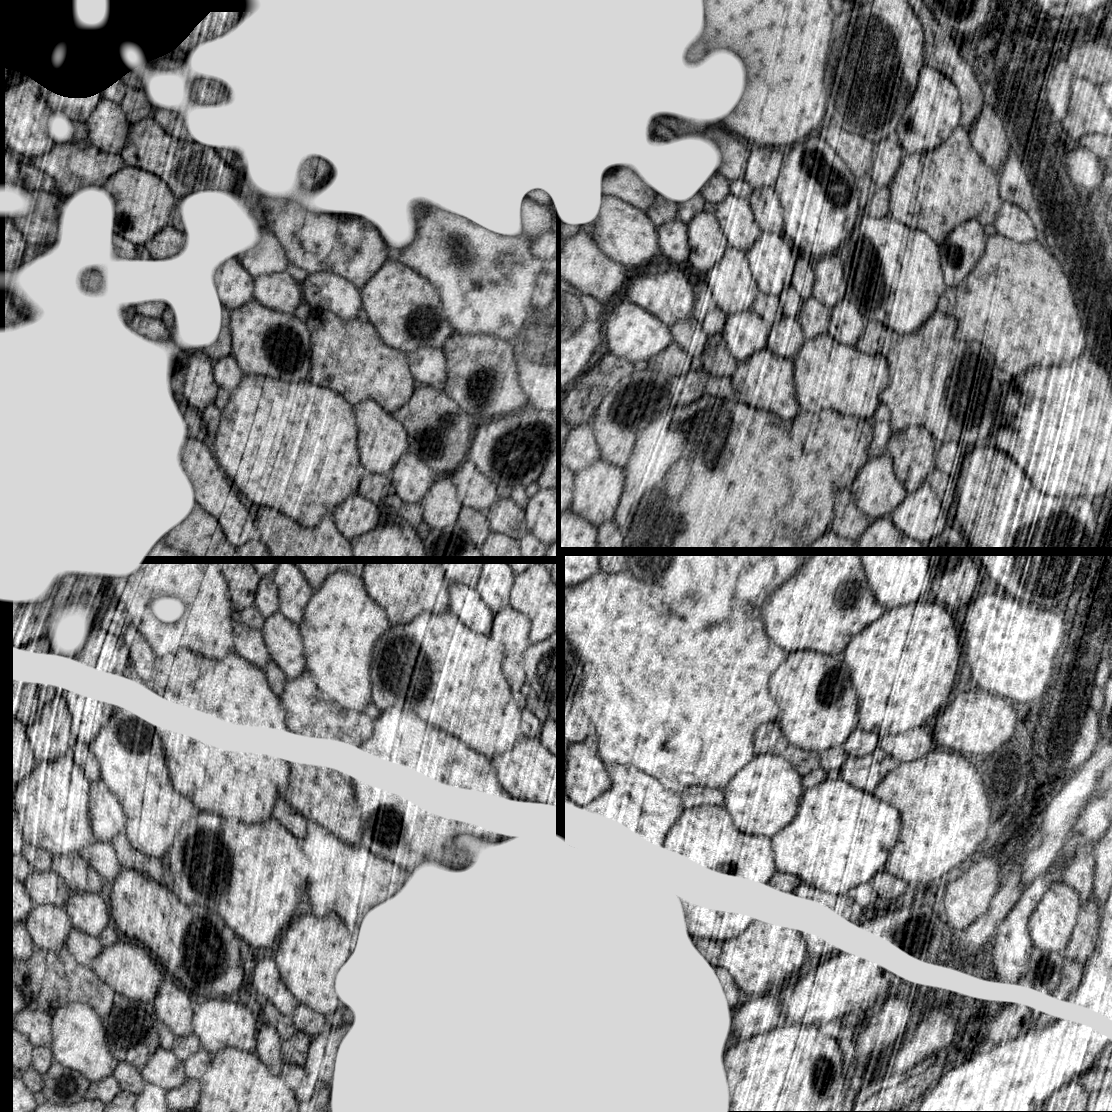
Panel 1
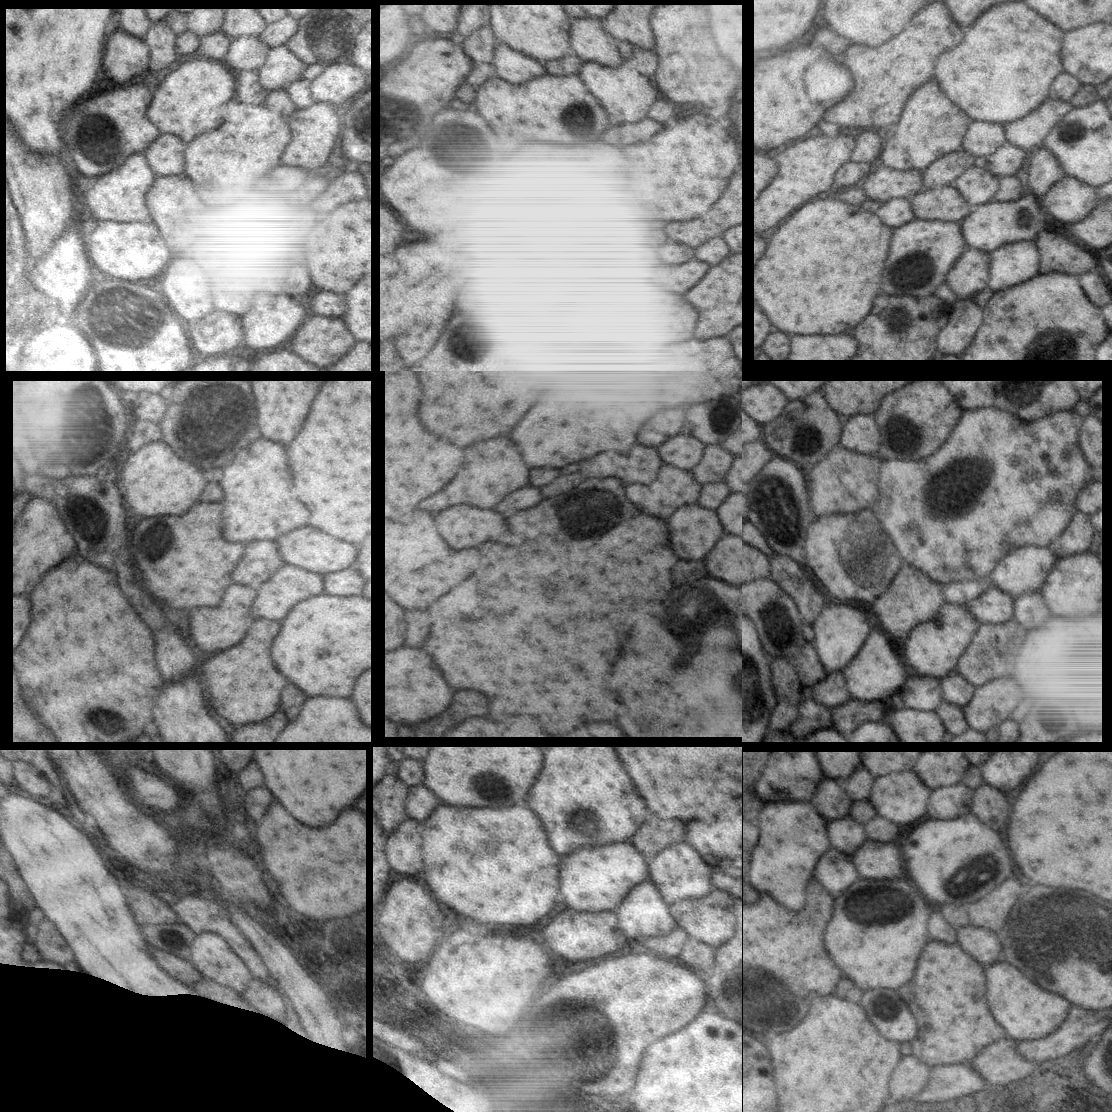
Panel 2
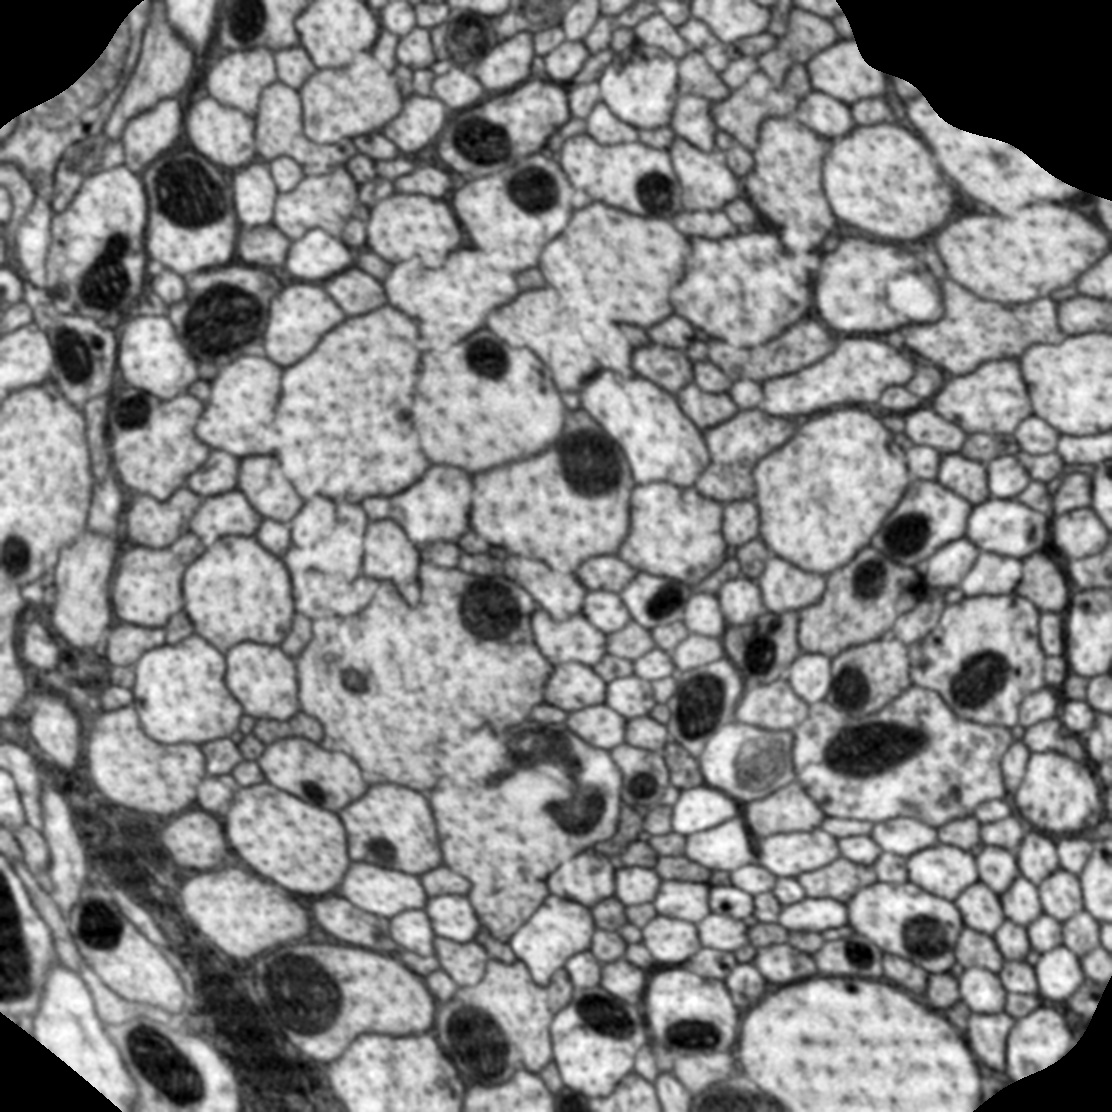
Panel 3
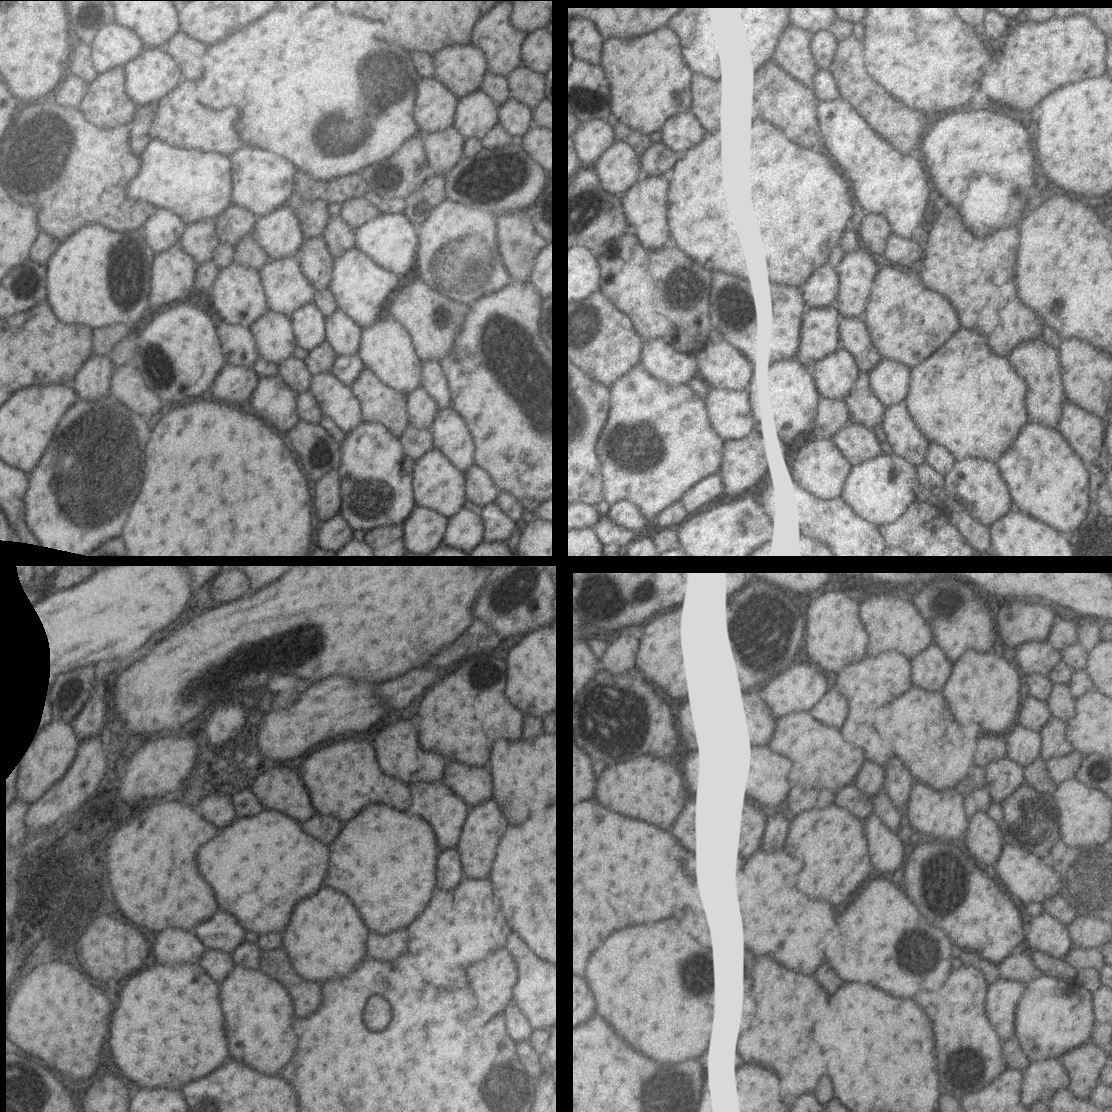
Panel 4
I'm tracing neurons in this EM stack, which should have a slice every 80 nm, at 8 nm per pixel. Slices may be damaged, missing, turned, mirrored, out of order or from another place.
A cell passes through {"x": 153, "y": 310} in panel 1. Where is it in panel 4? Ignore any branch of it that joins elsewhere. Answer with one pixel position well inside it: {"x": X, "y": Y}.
{"x": 888, "y": 378}

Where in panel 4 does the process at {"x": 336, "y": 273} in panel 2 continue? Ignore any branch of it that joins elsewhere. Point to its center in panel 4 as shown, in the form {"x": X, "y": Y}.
{"x": 832, "y": 843}

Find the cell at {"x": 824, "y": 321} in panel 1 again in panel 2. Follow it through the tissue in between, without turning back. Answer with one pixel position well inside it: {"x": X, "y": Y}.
{"x": 846, "y": 835}

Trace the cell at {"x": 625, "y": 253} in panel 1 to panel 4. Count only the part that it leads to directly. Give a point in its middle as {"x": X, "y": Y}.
{"x": 384, "y": 345}

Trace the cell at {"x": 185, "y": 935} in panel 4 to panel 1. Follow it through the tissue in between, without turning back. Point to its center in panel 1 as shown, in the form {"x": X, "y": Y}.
{"x": 911, "y": 745}

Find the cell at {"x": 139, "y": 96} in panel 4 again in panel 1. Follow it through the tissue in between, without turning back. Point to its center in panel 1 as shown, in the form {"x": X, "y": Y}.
{"x": 876, "y": 490}

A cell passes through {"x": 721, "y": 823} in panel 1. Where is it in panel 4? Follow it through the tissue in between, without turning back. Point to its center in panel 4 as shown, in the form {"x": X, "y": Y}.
{"x": 385, "y": 860}

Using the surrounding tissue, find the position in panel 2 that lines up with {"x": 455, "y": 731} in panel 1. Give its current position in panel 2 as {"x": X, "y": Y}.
{"x": 537, "y": 407}

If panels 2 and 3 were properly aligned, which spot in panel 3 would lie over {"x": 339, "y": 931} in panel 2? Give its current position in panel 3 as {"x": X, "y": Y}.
{"x": 126, "y": 820}

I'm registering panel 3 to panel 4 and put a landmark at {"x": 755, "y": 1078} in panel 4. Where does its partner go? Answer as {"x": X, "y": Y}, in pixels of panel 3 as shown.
{"x": 604, "y": 390}

